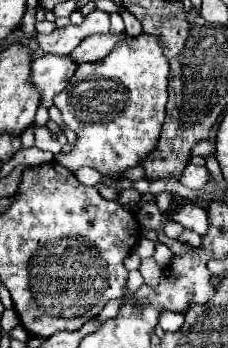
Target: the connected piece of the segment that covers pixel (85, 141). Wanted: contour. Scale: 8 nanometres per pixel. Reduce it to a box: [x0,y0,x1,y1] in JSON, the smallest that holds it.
[53,33,169,175]

